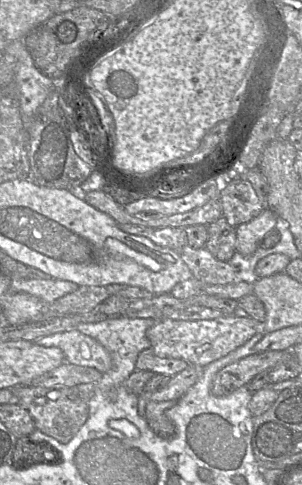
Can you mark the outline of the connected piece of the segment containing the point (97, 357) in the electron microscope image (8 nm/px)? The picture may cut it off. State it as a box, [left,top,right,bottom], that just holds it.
[34,329,112,373]

